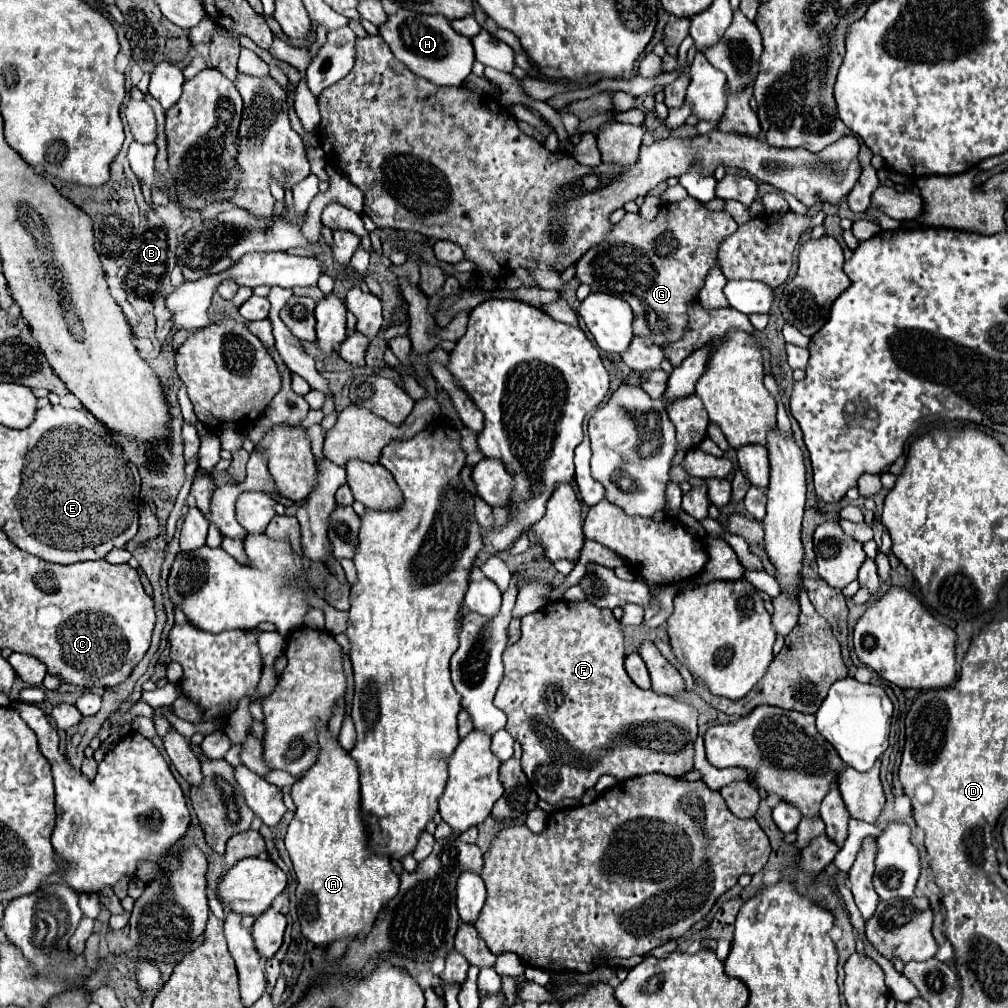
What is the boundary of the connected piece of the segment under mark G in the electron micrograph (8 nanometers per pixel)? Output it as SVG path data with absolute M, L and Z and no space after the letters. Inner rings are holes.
M686 197L678 203L664 203L656 219L646 221L638 213L626 213L620 223L614 225L612 233L600 245L594 245L586 251L576 263L576 277L580 283L592 287L592 291L602 291L616 295L630 303L634 311L634 335L648 337L654 345L664 347L672 341L678 341L686 327L686 309L696 299L698 291L704 285L704 277L716 263L716 251L720 243L736 233L738 225L726 211L710 211L692 197Z

